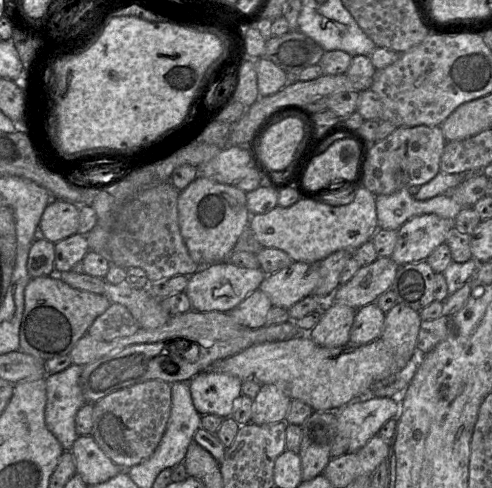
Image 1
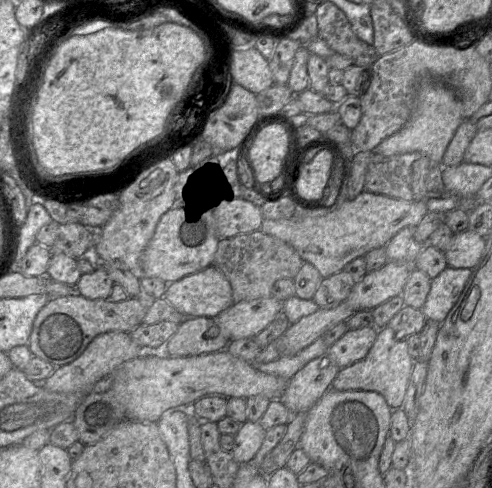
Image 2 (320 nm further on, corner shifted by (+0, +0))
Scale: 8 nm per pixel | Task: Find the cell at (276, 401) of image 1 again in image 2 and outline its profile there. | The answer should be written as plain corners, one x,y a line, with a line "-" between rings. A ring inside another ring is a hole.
245,421
235,435
232,451
234,459
241,465
252,462
266,435
266,429
259,421

